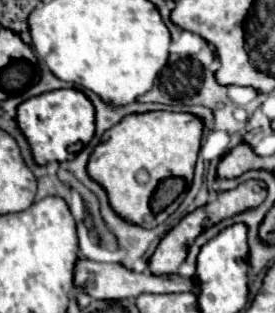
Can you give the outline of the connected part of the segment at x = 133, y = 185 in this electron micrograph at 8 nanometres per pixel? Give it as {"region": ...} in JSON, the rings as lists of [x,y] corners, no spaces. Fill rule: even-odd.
{"region":[[[133,113],[103,133],[101,143],[95,147],[89,159],[89,175],[107,189],[111,205],[123,219],[153,229],[157,225],[157,215],[151,211],[151,197],[157,185],[167,177],[183,177],[187,183],[191,183],[201,139],[203,121],[191,113]],[[141,169],[149,173],[149,183],[139,183],[135,179],[137,171]]]}

